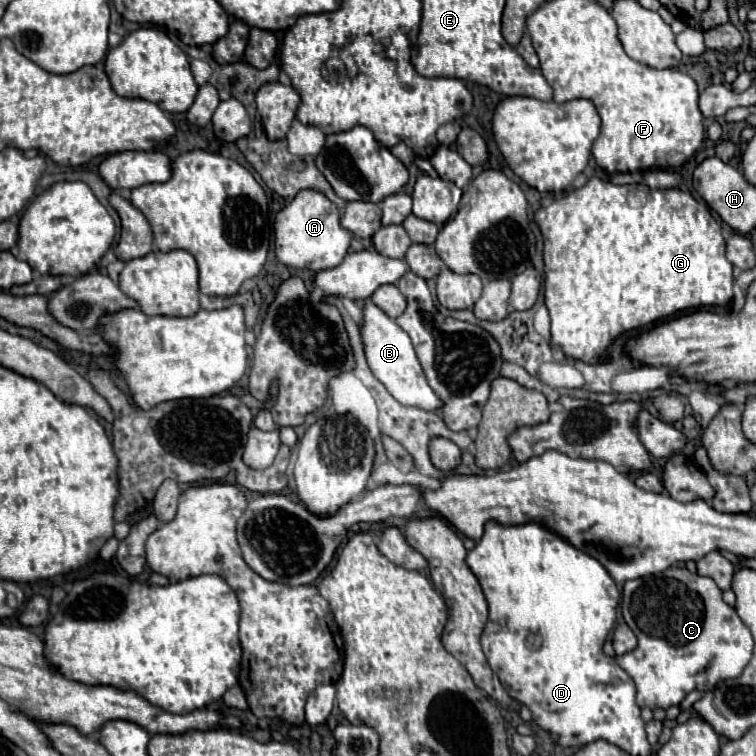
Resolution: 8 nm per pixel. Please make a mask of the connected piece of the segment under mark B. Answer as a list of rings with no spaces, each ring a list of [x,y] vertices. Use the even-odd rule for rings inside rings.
[[[365,300],[363,306],[363,324],[361,324],[361,340],[365,346],[365,356],[369,362],[371,372],[375,378],[387,388],[387,392],[405,406],[417,406],[423,410],[437,410],[441,408],[439,396],[429,388],[423,368],[415,356],[413,344],[409,334],[397,326],[395,320],[391,320],[381,308],[377,308],[371,300]]]

